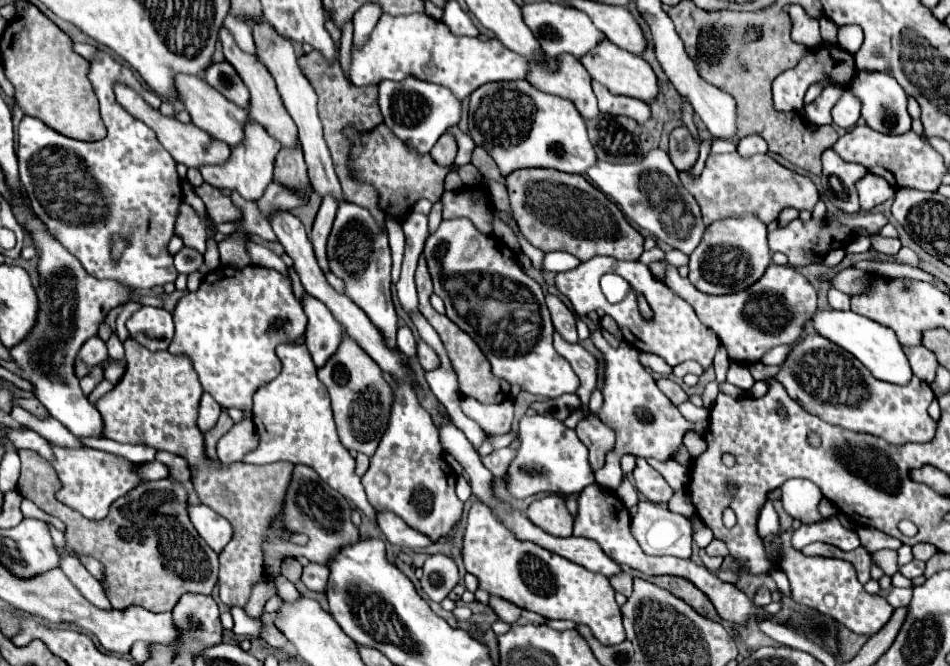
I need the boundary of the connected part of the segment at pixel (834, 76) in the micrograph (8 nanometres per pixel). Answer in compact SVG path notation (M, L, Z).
M822 43L820 47L806 51L806 55L802 57L800 65L796 69L784 71L782 75L778 75L772 83L772 95L774 95L774 109L776 111L802 111L802 99L804 93L808 91L810 85L814 83L822 83L822 85L850 85L852 77L856 75L856 65L854 65L854 57L844 51L838 45L832 43Z

